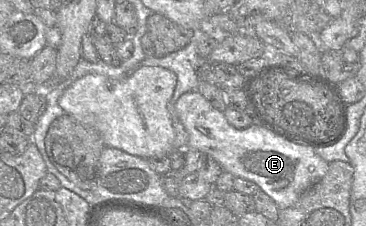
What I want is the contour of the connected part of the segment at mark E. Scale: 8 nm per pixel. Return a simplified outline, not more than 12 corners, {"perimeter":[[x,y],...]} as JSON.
{"perimeter":[[197,90],[175,111],[188,146],[279,210],[328,172],[316,146],[229,124]]}

